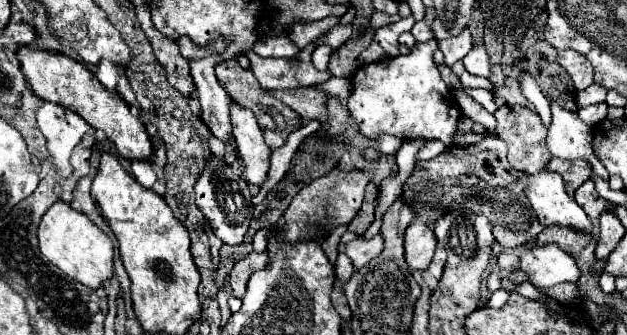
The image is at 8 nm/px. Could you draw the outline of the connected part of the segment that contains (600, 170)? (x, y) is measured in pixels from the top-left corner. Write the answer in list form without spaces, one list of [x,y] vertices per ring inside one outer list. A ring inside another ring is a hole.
[[[555,101],[551,103],[551,113],[553,121],[549,125],[549,135],[547,135],[547,147],[551,155],[559,159],[585,159],[591,163],[594,173],[608,180],[610,177],[608,171],[591,149],[593,129],[585,125],[577,117],[577,113],[563,109]]]

